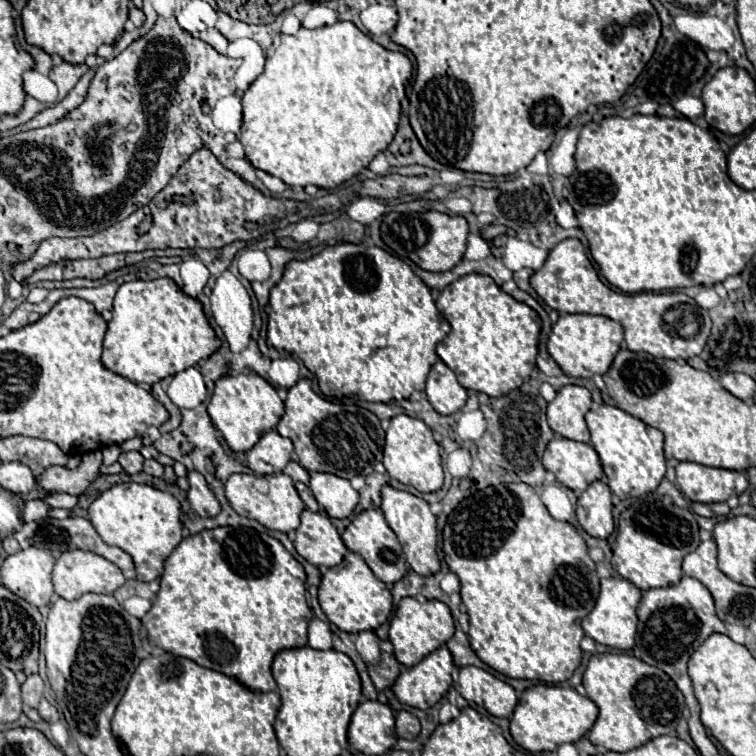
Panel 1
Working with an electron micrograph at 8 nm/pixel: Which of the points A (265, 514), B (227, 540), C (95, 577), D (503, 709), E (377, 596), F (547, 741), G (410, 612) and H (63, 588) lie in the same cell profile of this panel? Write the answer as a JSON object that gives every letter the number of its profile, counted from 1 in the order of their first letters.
{"A":1,"B":2,"C":3,"D":4,"E":5,"F":6,"G":7,"H":3}

